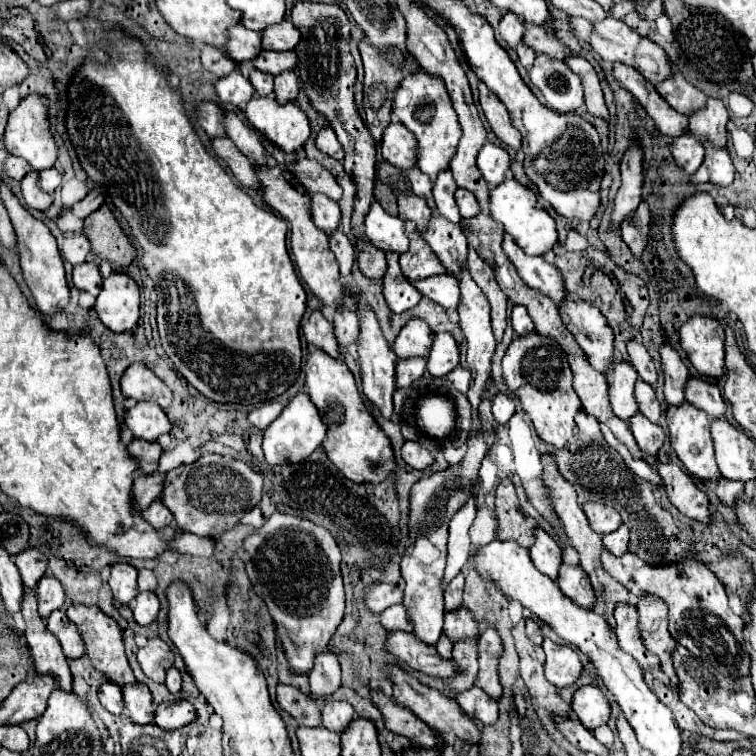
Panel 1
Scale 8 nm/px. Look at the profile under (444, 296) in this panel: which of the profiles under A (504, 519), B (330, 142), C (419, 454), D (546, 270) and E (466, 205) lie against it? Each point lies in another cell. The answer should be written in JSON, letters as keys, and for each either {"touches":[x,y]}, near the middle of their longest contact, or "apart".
{"A":"apart","B":"apart","C":"apart","D":"apart","E":"apart"}

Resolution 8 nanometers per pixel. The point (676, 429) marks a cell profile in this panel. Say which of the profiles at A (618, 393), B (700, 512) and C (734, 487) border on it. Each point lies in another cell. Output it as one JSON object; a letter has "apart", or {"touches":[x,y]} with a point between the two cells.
{"A":"apart","B":{"touches":[686,471]},"C":{"touches":[712,480]}}

